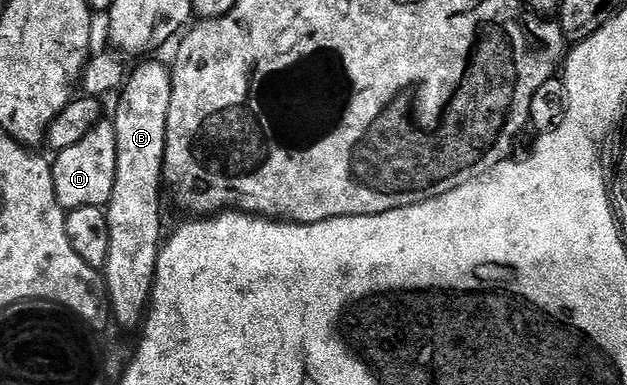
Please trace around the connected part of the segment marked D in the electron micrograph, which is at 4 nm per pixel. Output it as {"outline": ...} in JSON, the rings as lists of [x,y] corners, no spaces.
{"outline":[[[100,120],[96,126],[89,128],[77,144],[69,144],[69,148],[58,151],[51,162],[53,188],[57,192],[57,200],[63,205],[64,211],[70,212],[86,206],[106,207],[107,201],[113,196],[113,184],[117,180],[117,132],[114,121]]]}

